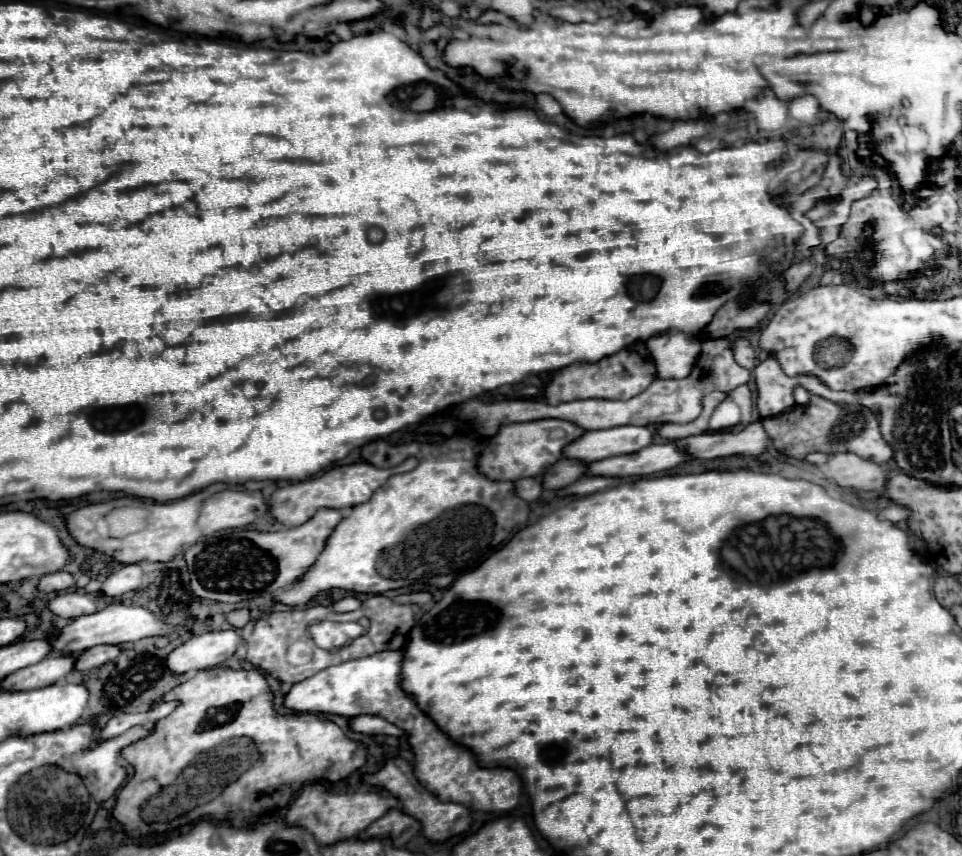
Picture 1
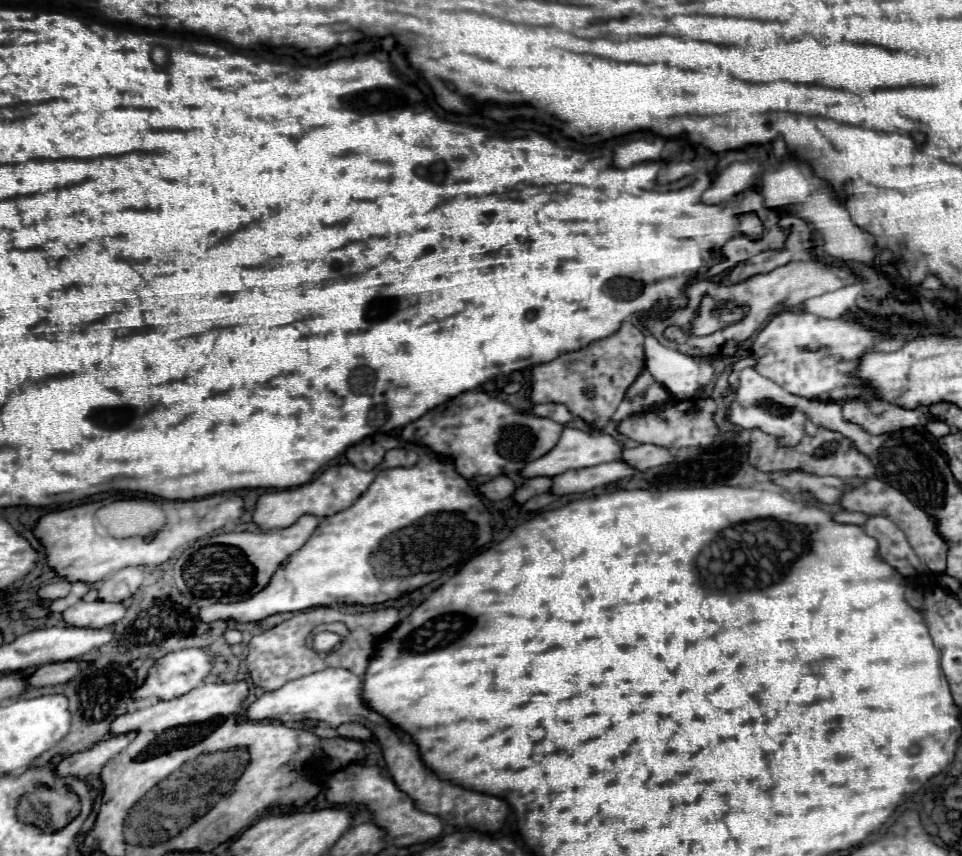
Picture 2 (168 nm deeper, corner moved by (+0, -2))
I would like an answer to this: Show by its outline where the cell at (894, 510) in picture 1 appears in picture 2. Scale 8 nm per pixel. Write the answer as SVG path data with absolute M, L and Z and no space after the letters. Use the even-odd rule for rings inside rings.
M836 512L834 520L838 522L848 522L848 524L864 524L870 516L862 514L862 512Z

